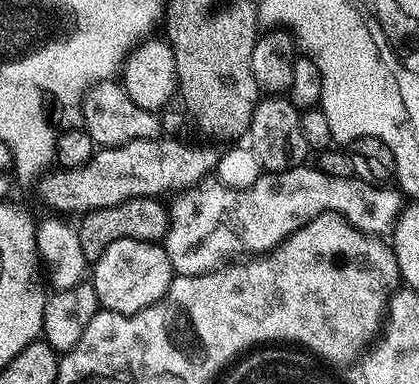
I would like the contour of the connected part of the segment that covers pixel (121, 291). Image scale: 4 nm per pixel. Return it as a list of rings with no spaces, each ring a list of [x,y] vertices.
[[[115,240],[91,266],[98,307],[120,314],[134,314],[155,304],[165,295],[174,277],[164,245],[143,240]]]

